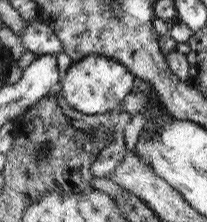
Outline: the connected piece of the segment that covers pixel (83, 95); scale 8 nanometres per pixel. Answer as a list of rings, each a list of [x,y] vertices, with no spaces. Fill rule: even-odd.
[[[91,54],[84,60],[77,61],[69,70],[65,79],[61,82],[62,96],[66,98],[68,104],[84,114],[106,114],[112,109],[117,109],[124,99],[130,95],[135,83],[138,80],[134,73],[131,73],[118,60]]]

